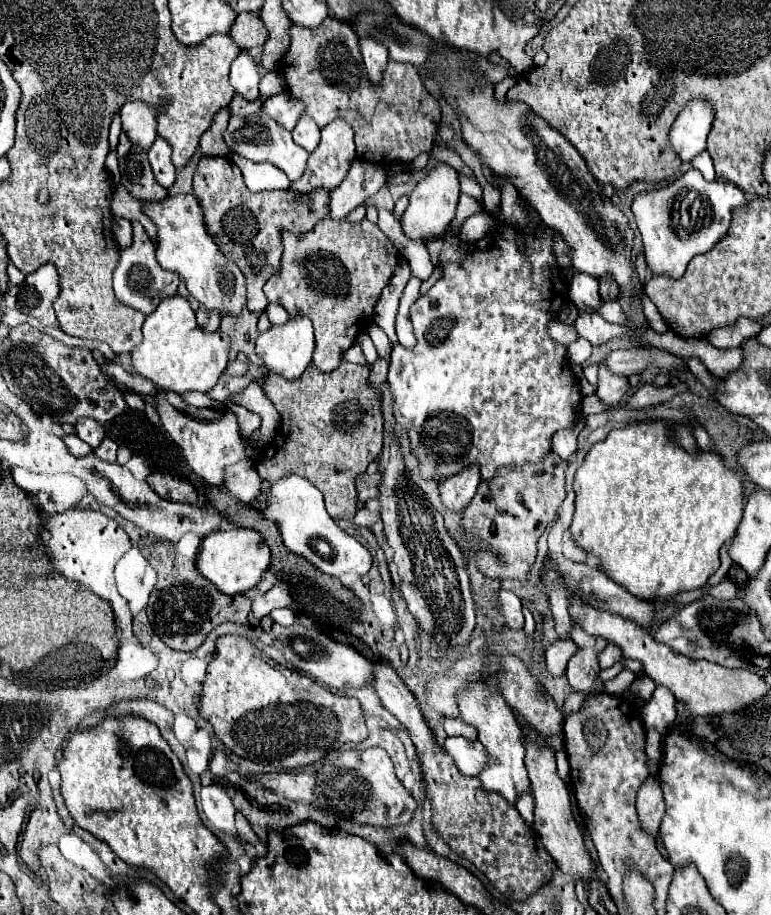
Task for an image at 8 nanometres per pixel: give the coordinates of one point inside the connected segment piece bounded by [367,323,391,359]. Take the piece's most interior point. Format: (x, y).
(377, 335)

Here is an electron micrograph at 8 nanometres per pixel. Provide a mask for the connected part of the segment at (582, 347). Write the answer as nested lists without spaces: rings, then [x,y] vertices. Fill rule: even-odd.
[[[577,339],[567,347],[567,359],[571,364],[582,365],[591,356],[591,345],[585,339]]]

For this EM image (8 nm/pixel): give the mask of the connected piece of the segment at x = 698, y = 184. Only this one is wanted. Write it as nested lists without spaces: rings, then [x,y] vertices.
[[[689,169],[669,187],[643,195],[639,193],[633,201],[631,211],[643,237],[647,267],[651,269],[651,273],[659,277],[663,275],[669,279],[679,279],[695,255],[707,253],[709,249],[713,249],[713,245],[717,245],[717,241],[727,235],[733,211],[743,207],[745,203],[745,195],[733,183],[721,179],[705,181],[697,169]]]

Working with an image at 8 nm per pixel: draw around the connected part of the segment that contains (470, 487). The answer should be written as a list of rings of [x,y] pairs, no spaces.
[[[471,465],[469,469],[463,469],[459,475],[441,483],[441,503],[453,513],[461,513],[465,511],[465,505],[469,505],[469,501],[475,497],[477,487],[479,471],[475,465]]]

